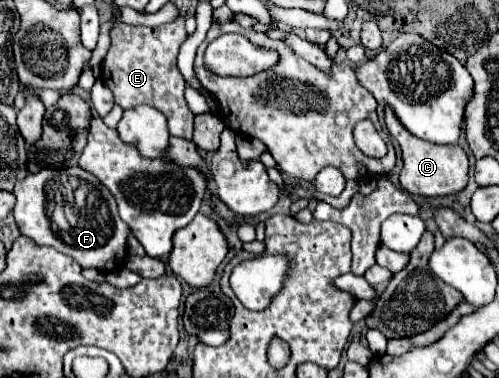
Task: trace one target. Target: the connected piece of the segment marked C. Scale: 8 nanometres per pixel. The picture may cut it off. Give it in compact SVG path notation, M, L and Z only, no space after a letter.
M385 107L385 125L401 147L403 169L399 175L399 183L407 193L437 197L437 195L451 195L451 193L465 189L467 175L469 175L469 163L467 163L465 151L459 145L437 145L437 143L417 139L413 133L409 133L401 125L401 121L397 119L391 107Z

